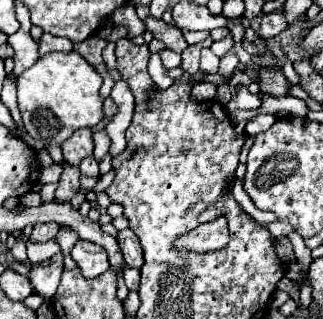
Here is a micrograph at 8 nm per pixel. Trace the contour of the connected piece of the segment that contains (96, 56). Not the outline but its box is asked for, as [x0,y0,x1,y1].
[74,36,114,98]

